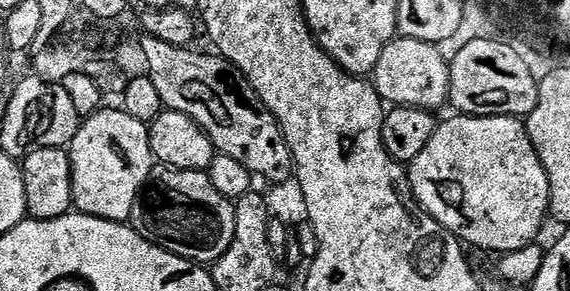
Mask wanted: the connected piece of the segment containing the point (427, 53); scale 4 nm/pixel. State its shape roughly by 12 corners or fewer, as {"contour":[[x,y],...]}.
{"contour":[[397,36],[374,74],[381,102],[436,111],[449,62],[437,46]]}

